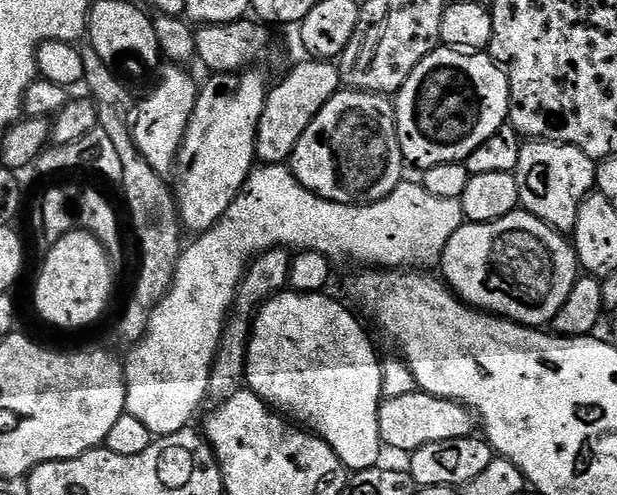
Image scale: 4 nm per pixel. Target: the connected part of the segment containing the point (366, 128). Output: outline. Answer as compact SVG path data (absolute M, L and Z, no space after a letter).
M339 89L338 93L320 108L316 120L308 124L308 132L300 136L294 155L288 163L290 171L316 196L336 204L364 206L388 196L404 181L404 163L400 152L398 129L394 119L393 101L385 94L369 94L366 90Z

